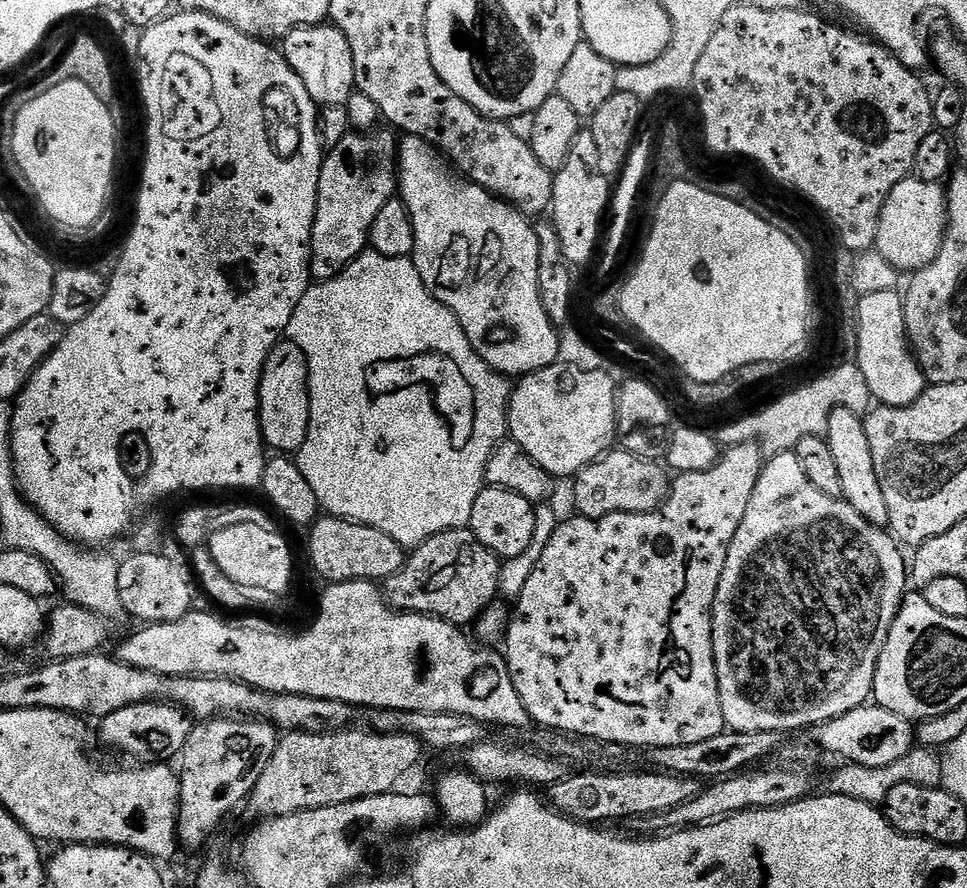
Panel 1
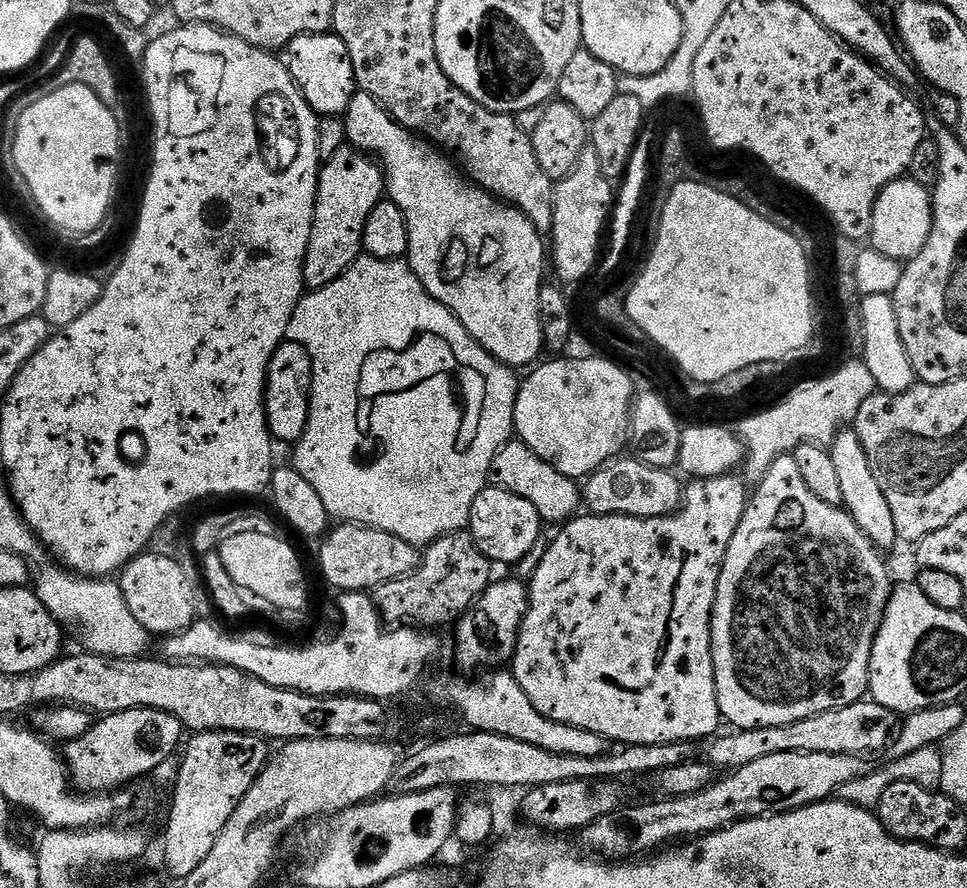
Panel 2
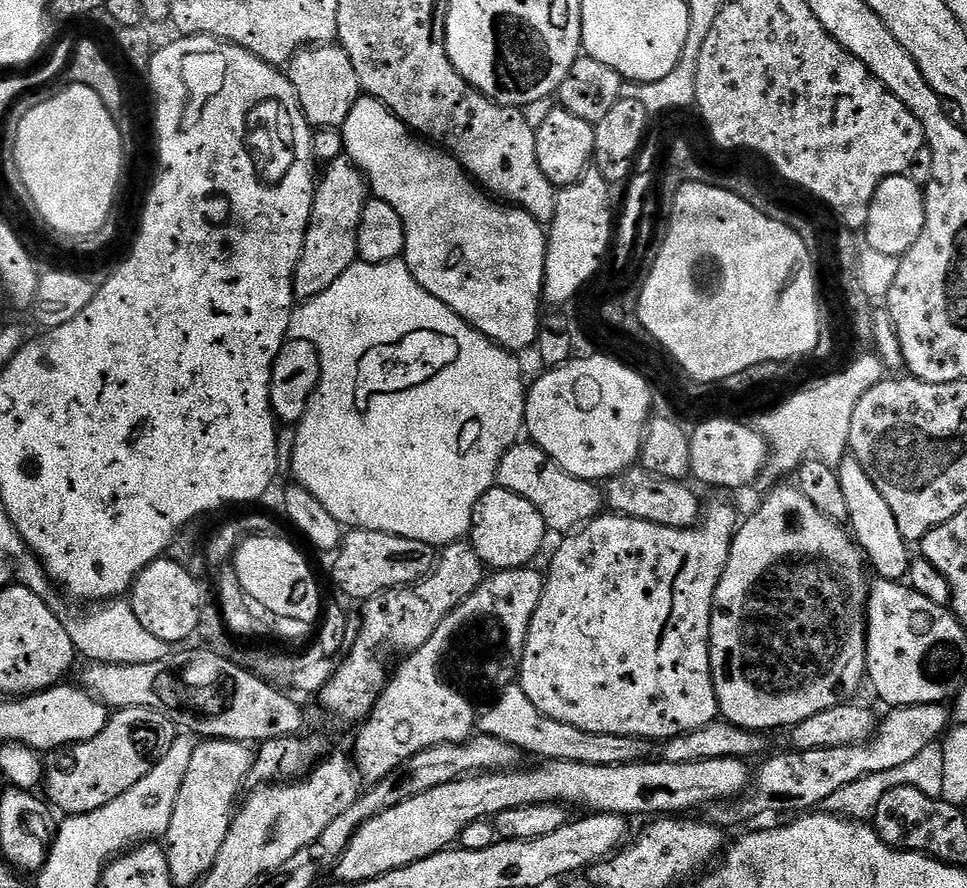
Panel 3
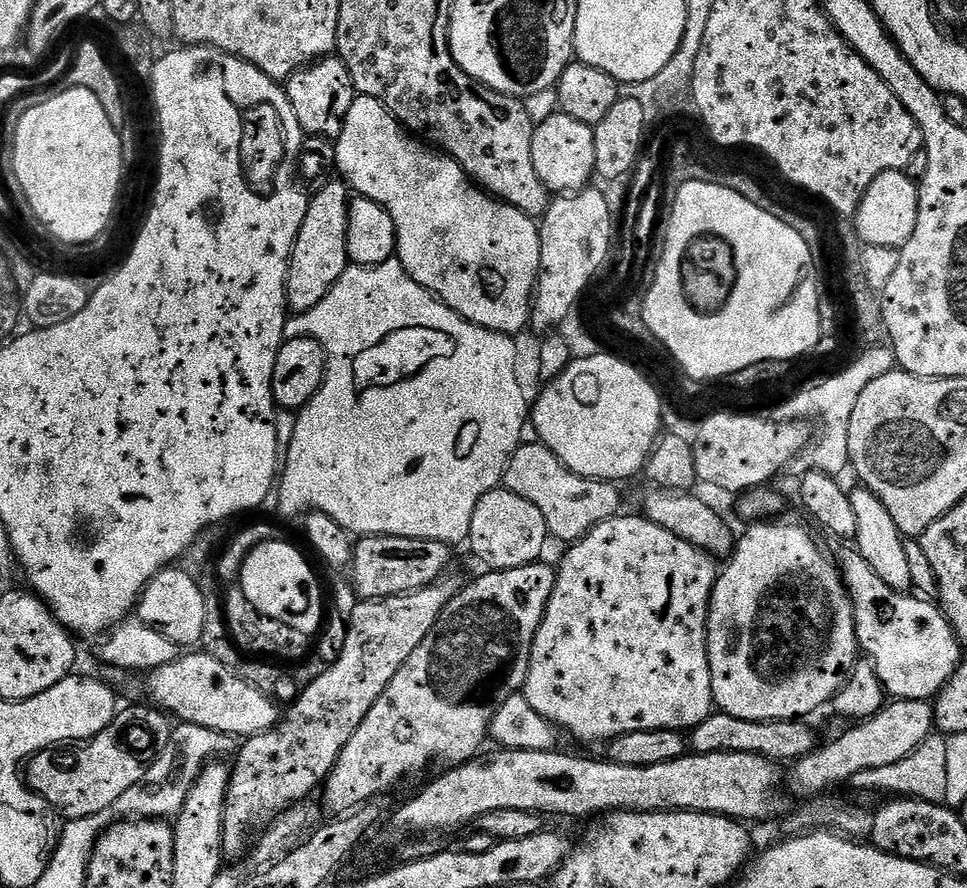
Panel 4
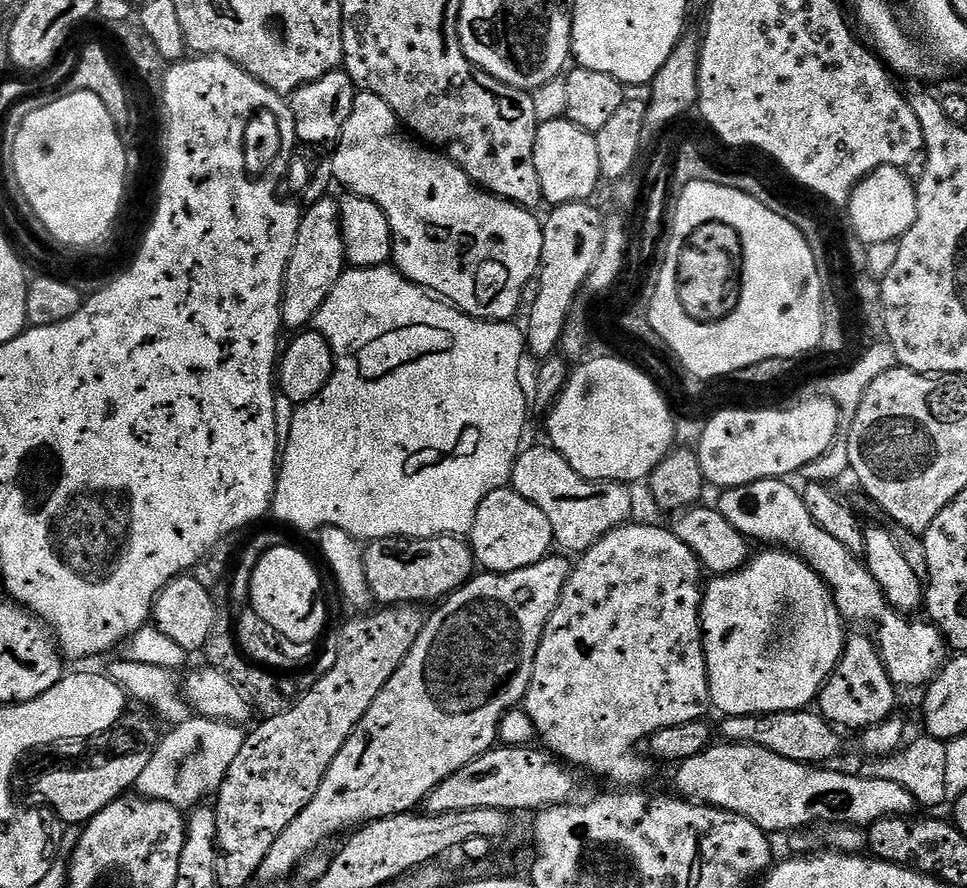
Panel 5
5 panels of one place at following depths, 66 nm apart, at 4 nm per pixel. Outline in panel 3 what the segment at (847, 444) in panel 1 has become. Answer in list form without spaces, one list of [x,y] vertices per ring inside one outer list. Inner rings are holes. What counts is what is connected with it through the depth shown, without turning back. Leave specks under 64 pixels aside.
[[[845,458],[838,466],[842,490],[846,497],[846,506],[850,506],[847,523],[851,535],[864,552],[871,571],[881,580],[903,581],[908,574],[910,555],[909,541],[902,538],[902,530],[898,530],[898,522],[894,518],[886,498],[878,491],[878,486],[870,482],[870,474],[862,470],[862,466],[853,458]]]

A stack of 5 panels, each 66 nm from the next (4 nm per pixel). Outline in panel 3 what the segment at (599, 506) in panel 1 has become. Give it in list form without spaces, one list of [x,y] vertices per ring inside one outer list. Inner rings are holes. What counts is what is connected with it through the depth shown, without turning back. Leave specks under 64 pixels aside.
[[[633,466],[607,481],[602,496],[613,513],[629,516],[635,520],[654,522],[658,526],[691,528],[702,512],[700,500],[687,488],[684,480],[671,480],[665,476],[653,476],[645,468]]]

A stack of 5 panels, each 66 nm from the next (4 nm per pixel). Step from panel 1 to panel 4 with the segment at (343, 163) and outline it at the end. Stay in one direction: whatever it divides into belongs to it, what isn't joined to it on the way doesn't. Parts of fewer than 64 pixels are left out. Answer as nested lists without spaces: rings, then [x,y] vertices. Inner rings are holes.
[[[335,178],[324,184],[315,193],[311,193],[306,210],[306,218],[302,218],[302,230],[298,230],[298,238],[294,242],[292,257],[288,263],[286,278],[286,298],[288,307],[293,313],[309,312],[326,294],[338,278],[350,266],[348,258],[348,206],[350,189],[343,179]]]

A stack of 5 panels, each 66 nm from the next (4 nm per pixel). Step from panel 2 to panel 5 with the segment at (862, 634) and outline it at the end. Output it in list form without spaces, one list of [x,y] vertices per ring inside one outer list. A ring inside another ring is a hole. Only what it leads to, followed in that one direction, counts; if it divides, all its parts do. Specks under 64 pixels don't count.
[[[772,546],[767,550],[751,557],[749,563],[729,576],[712,576],[703,585],[702,599],[700,602],[700,631],[704,633],[704,657],[708,667],[708,698],[713,709],[717,708],[724,716],[761,716],[771,712],[799,712],[807,709],[808,704],[819,697],[821,689],[828,681],[829,674],[836,669],[840,655],[844,652],[846,639],[846,621],[841,616],[836,599],[832,597],[832,589],[814,569],[809,566],[801,556],[795,552],[781,550]]]

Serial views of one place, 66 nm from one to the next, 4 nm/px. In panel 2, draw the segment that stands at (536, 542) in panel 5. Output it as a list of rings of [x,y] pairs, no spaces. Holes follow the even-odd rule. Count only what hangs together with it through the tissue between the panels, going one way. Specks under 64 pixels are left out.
[[[485,486],[478,498],[474,498],[467,531],[475,538],[478,550],[482,550],[482,554],[486,554],[486,558],[492,561],[493,565],[516,566],[541,538],[540,527],[542,521],[538,510],[534,510],[534,506],[526,502],[526,498],[518,498],[518,494],[510,490]]]

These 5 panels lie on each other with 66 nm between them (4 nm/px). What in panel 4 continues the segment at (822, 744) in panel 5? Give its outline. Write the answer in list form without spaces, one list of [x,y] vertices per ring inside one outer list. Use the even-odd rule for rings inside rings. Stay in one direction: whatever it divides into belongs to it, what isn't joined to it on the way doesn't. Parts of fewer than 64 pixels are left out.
[[[716,710],[707,716],[698,727],[691,729],[690,748],[695,754],[714,754],[715,752],[741,752],[758,754],[773,762],[801,760],[818,746],[818,739],[812,728],[803,719],[798,720],[747,720],[734,718],[730,714]]]

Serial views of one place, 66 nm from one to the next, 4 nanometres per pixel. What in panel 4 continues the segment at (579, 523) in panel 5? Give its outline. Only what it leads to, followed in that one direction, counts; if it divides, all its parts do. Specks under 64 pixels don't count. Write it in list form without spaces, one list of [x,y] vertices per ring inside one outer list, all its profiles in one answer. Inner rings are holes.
[[[539,442],[528,443],[521,443],[510,458],[510,462],[504,471],[502,484],[514,494],[518,494],[518,498],[526,498],[526,502],[534,502],[534,506],[538,506],[538,510],[542,510],[542,518],[546,518],[548,534],[553,541],[568,540],[567,542],[575,542],[580,540],[591,528],[606,522],[621,511],[620,492],[616,489],[619,487],[615,483],[606,480],[591,480],[585,476],[574,474],[544,444]]]

